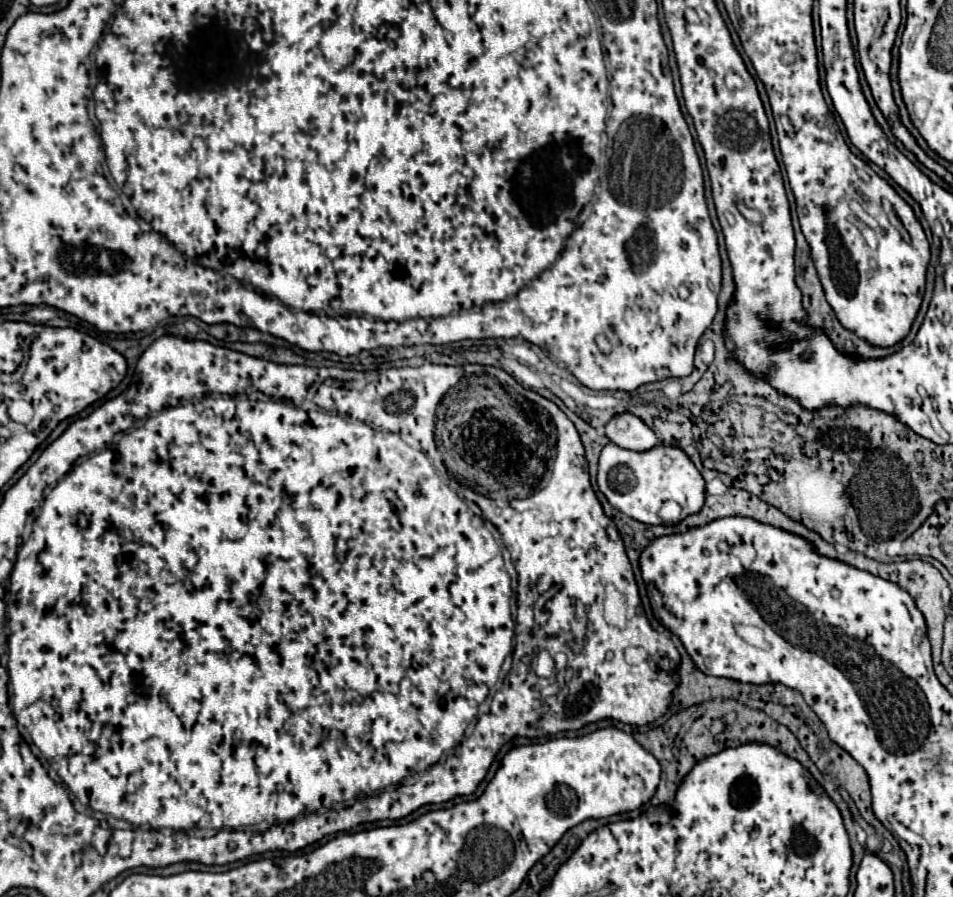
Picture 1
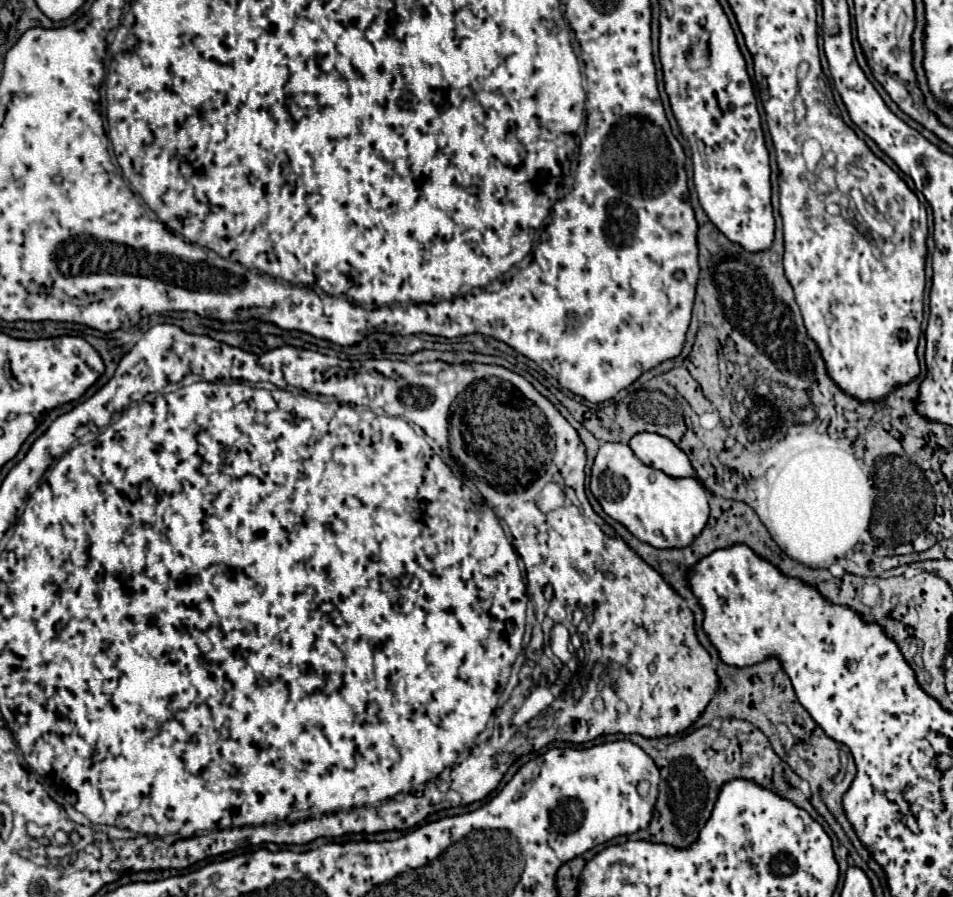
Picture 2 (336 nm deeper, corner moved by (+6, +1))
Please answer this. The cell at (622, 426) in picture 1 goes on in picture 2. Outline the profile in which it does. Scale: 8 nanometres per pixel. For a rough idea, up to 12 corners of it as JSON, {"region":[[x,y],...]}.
{"region":[[636,434],[630,448],[672,478],[698,478],[688,456],[660,434]]}

